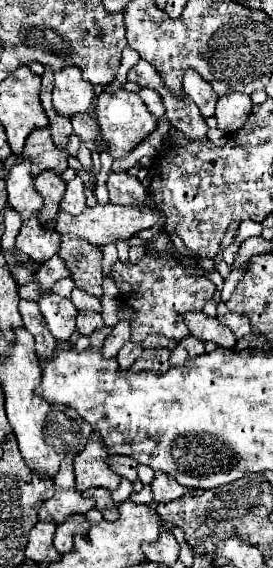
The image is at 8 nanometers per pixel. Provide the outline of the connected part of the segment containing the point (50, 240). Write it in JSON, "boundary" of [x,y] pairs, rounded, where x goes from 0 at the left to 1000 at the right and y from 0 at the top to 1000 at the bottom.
{"boundary":[[[125,377],[125,384],[81,394],[73,412],[59,419],[59,433],[73,444],[103,447],[125,461],[154,465],[212,444],[220,415],[198,405],[161,401],[161,394],[147,394],[139,380]]]}

